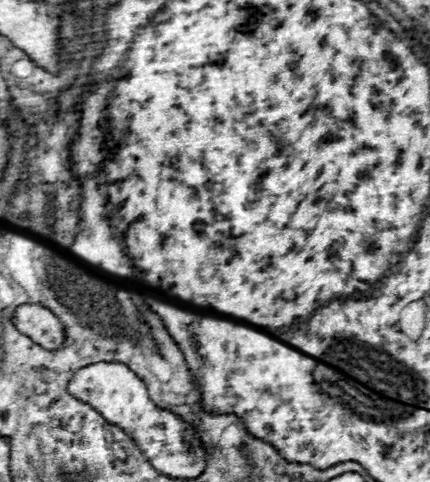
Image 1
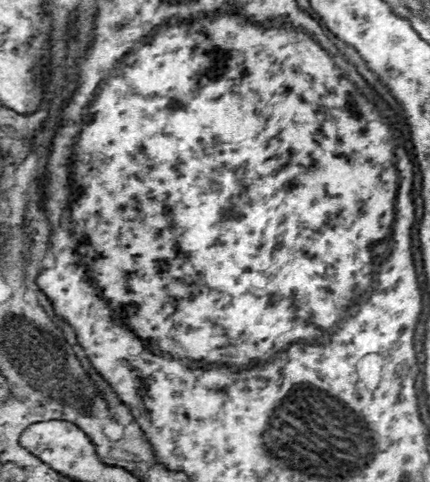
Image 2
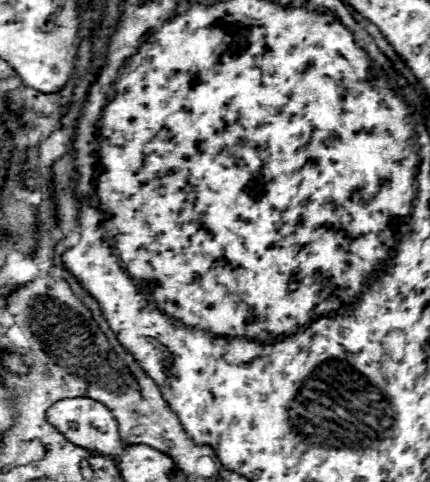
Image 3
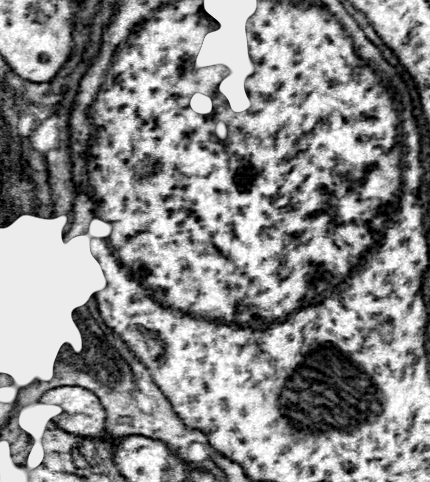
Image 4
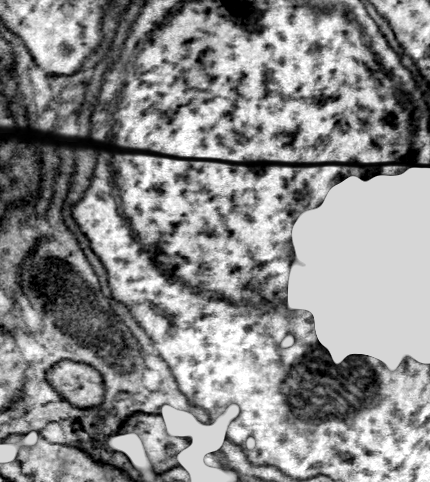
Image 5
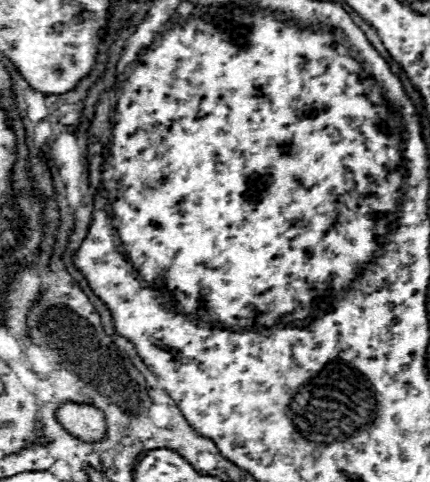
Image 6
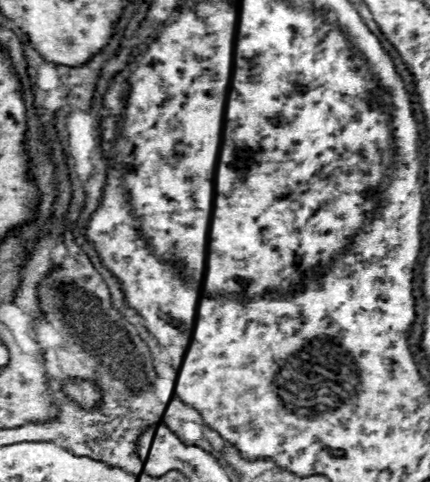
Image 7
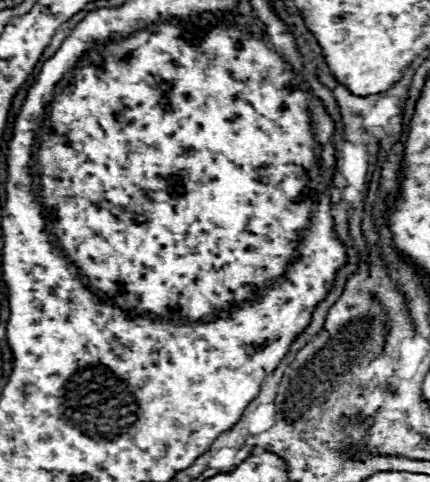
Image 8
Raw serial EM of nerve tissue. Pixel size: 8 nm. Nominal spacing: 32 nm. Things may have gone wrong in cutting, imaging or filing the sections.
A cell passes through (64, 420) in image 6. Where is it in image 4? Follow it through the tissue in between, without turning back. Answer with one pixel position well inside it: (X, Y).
(76, 410)

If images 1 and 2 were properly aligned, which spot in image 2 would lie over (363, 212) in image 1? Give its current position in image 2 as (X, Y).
(324, 260)

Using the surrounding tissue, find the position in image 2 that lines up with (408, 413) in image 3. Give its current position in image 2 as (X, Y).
(383, 439)

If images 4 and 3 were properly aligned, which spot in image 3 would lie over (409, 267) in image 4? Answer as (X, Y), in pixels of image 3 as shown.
(419, 281)

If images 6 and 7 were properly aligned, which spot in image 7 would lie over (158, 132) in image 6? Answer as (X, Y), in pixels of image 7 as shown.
(172, 107)

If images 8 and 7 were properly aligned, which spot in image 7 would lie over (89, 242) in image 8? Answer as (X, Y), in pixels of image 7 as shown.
(330, 217)

